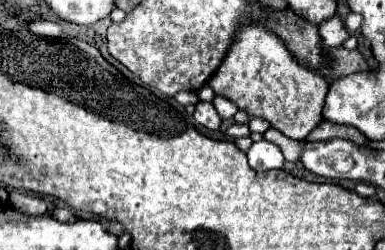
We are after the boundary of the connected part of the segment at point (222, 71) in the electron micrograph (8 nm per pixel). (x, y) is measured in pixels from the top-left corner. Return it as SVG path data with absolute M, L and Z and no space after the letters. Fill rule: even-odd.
M250 23L238 33L208 85L216 95L230 99L240 111L246 111L248 117L262 117L276 131L300 141L322 121L324 99L330 87L320 73L298 65L284 43L260 23Z

